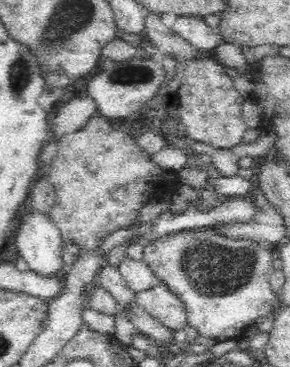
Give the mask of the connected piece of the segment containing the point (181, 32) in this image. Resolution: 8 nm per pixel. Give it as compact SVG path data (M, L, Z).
M200 16L179 17L171 28L189 44L201 50L211 50L222 44L221 35Z

